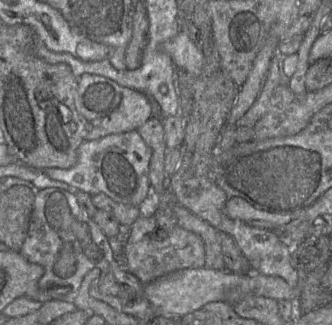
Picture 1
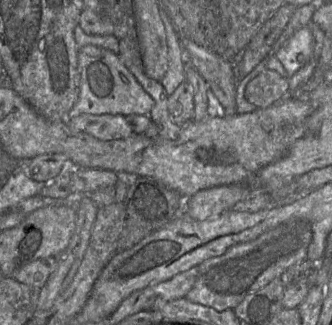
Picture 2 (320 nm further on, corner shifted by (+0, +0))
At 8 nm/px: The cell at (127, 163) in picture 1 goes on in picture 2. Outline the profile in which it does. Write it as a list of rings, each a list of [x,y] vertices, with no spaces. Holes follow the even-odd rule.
[[[81,114],[64,119],[64,122],[71,130],[88,133],[103,141],[125,139],[134,134],[121,114]]]

